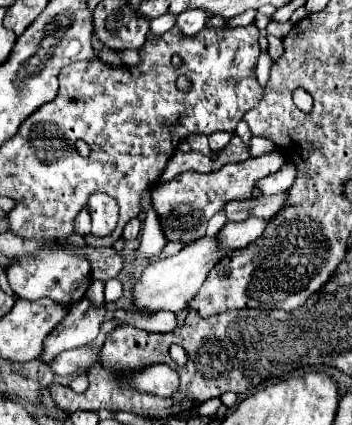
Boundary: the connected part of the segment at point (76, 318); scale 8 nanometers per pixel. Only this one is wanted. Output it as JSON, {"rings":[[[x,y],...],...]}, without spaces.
{"rings":[[[86,297],[80,299],[80,303],[74,303],[62,323],[58,323],[58,327],[44,339],[40,355],[42,363],[50,365],[62,351],[92,343],[104,321],[104,313],[104,305],[94,307]]]}

